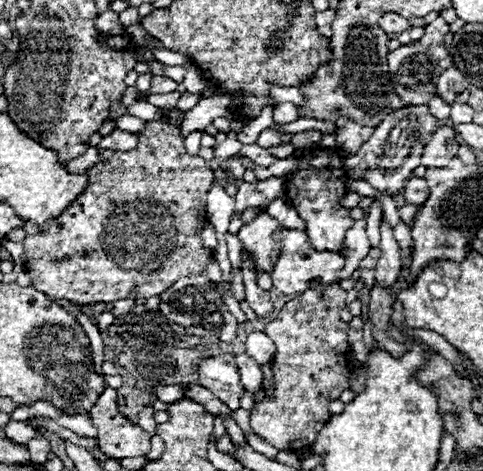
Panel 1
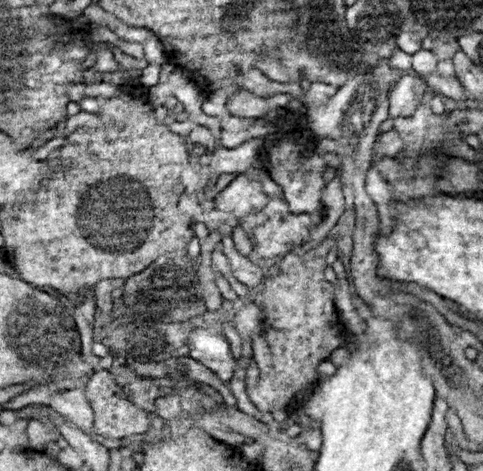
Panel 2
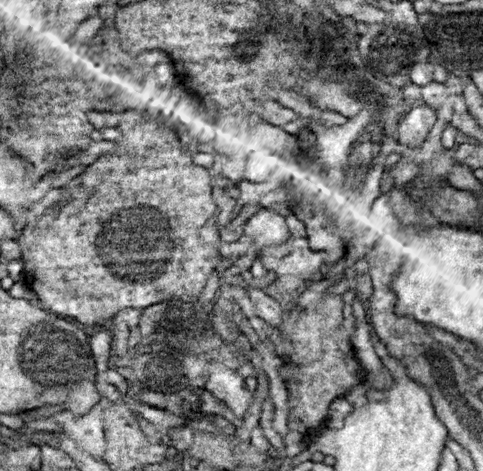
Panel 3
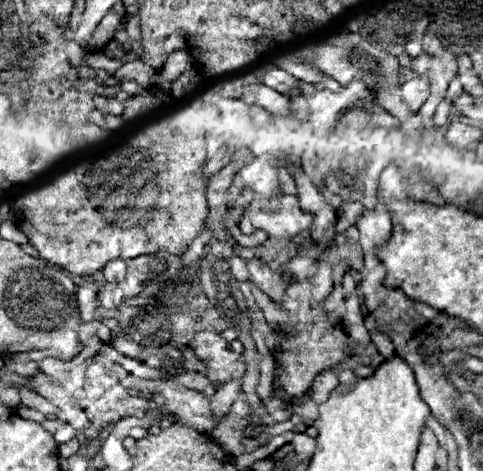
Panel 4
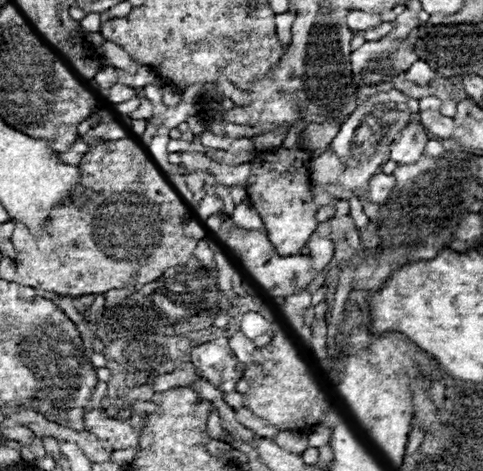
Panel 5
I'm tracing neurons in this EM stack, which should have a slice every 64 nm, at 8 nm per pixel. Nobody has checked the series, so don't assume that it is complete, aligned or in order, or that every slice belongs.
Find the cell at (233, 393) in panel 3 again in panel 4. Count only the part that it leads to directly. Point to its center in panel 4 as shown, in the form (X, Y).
(221, 363)

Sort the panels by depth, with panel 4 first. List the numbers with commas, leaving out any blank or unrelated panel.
4, 3, 2, 1, 5

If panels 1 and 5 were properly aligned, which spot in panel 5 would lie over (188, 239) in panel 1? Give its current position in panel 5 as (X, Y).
(176, 228)

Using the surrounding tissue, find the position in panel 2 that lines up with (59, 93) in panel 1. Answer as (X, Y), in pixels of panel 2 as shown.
(22, 80)

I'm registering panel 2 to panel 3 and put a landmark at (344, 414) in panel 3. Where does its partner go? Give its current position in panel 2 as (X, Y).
(330, 376)

